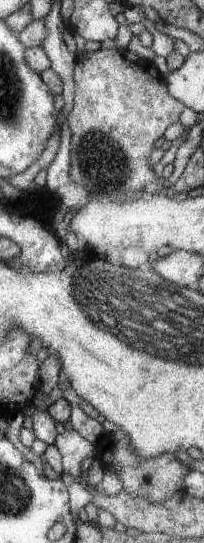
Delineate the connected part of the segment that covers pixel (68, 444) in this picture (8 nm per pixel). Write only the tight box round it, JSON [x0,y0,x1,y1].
[53,431,95,477]

